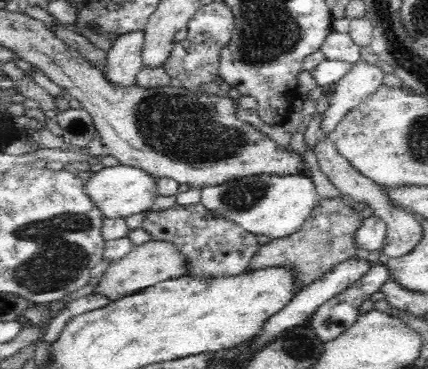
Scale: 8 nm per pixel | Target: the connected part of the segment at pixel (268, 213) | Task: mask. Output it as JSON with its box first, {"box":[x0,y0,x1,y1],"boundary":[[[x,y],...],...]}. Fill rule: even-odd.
{"box":[200,175,319,238],"boundary":[[[256,175],[205,188],[200,203],[218,217],[234,221],[249,233],[280,238],[298,231],[312,214],[319,199],[310,176]]]}

